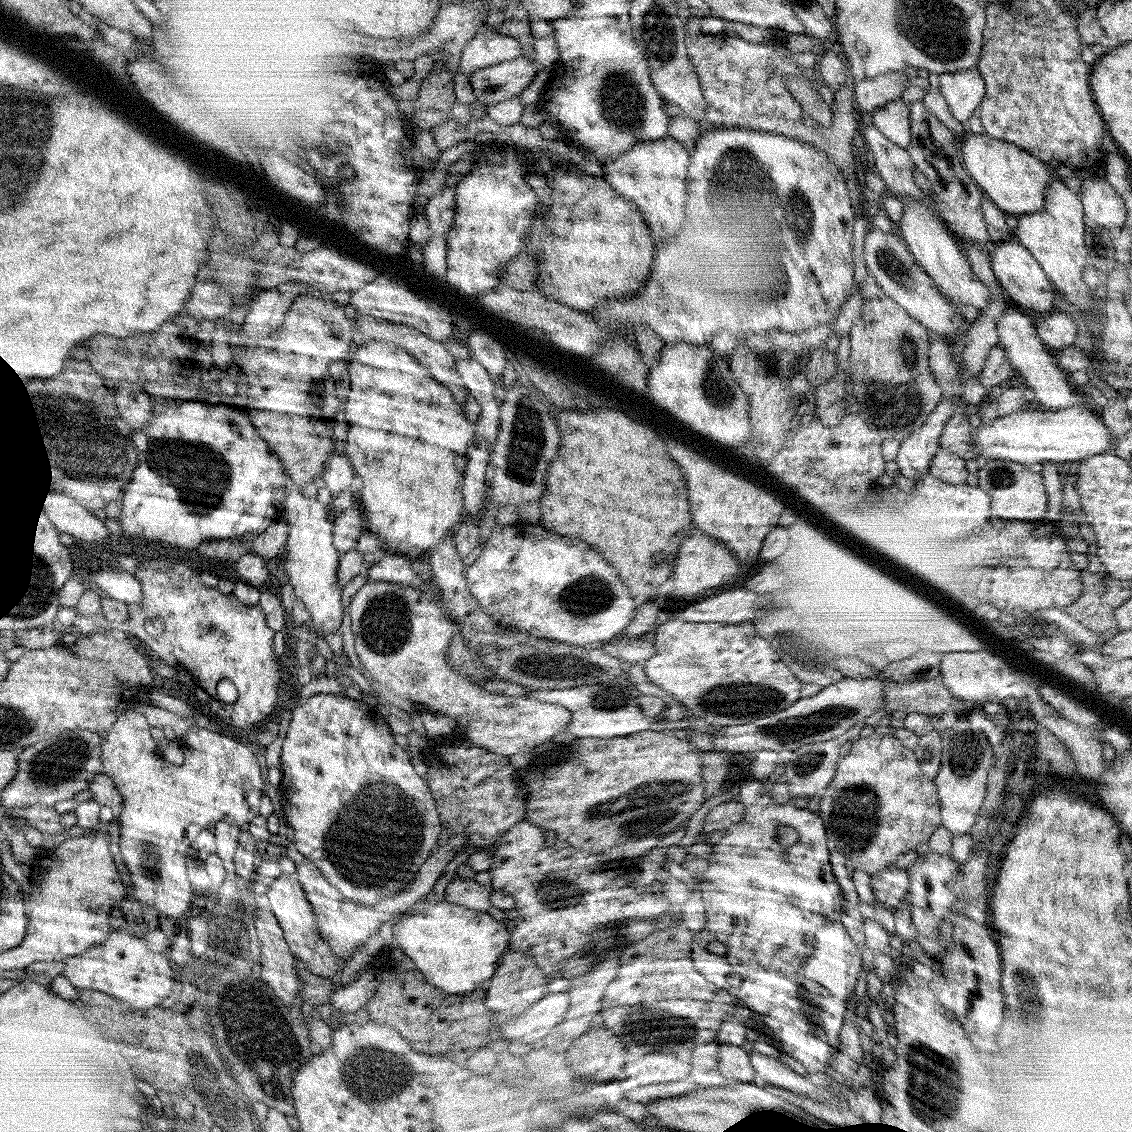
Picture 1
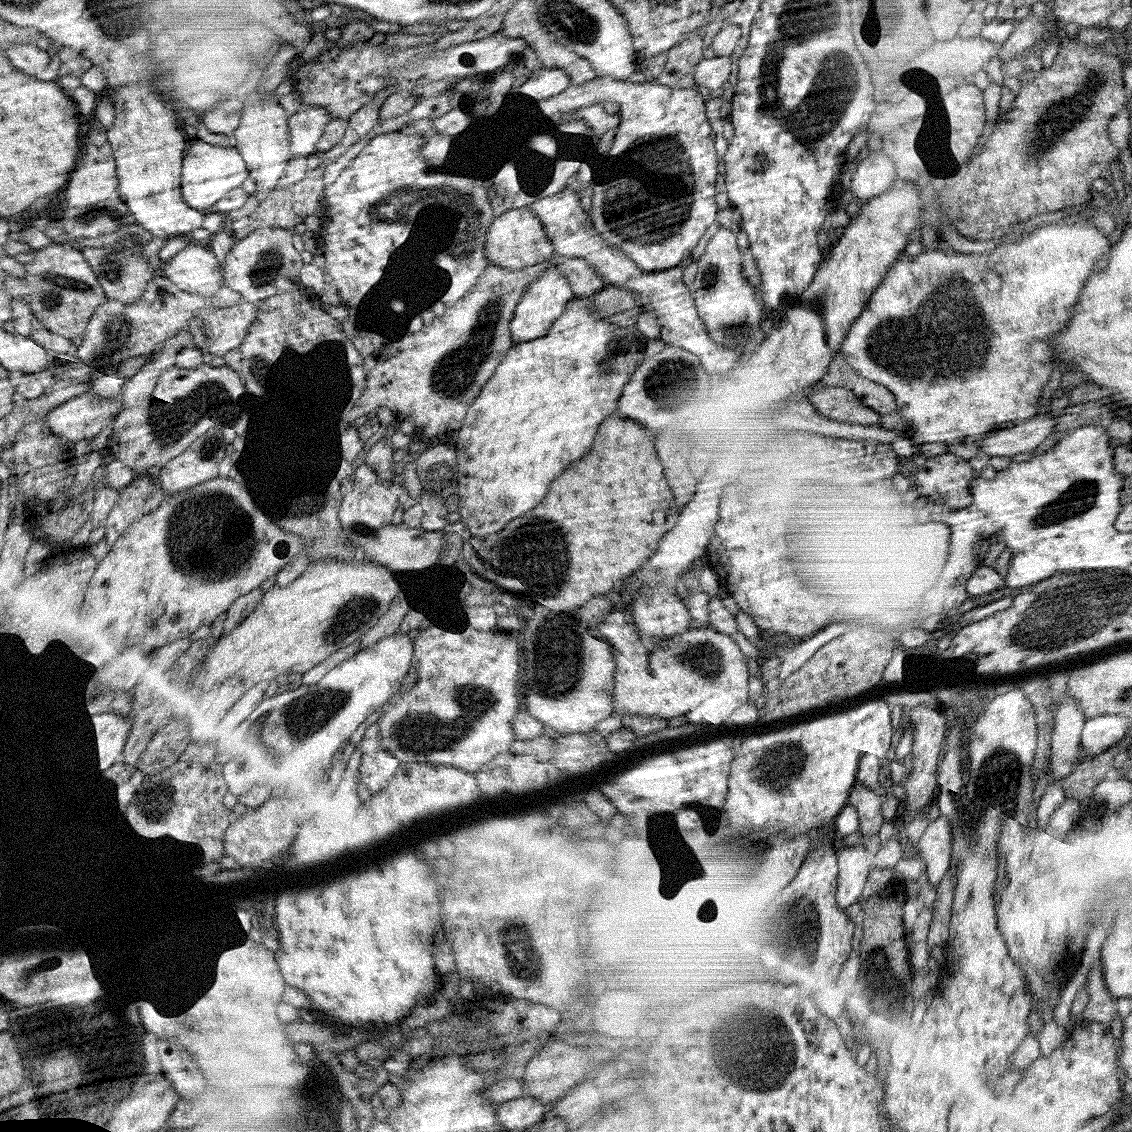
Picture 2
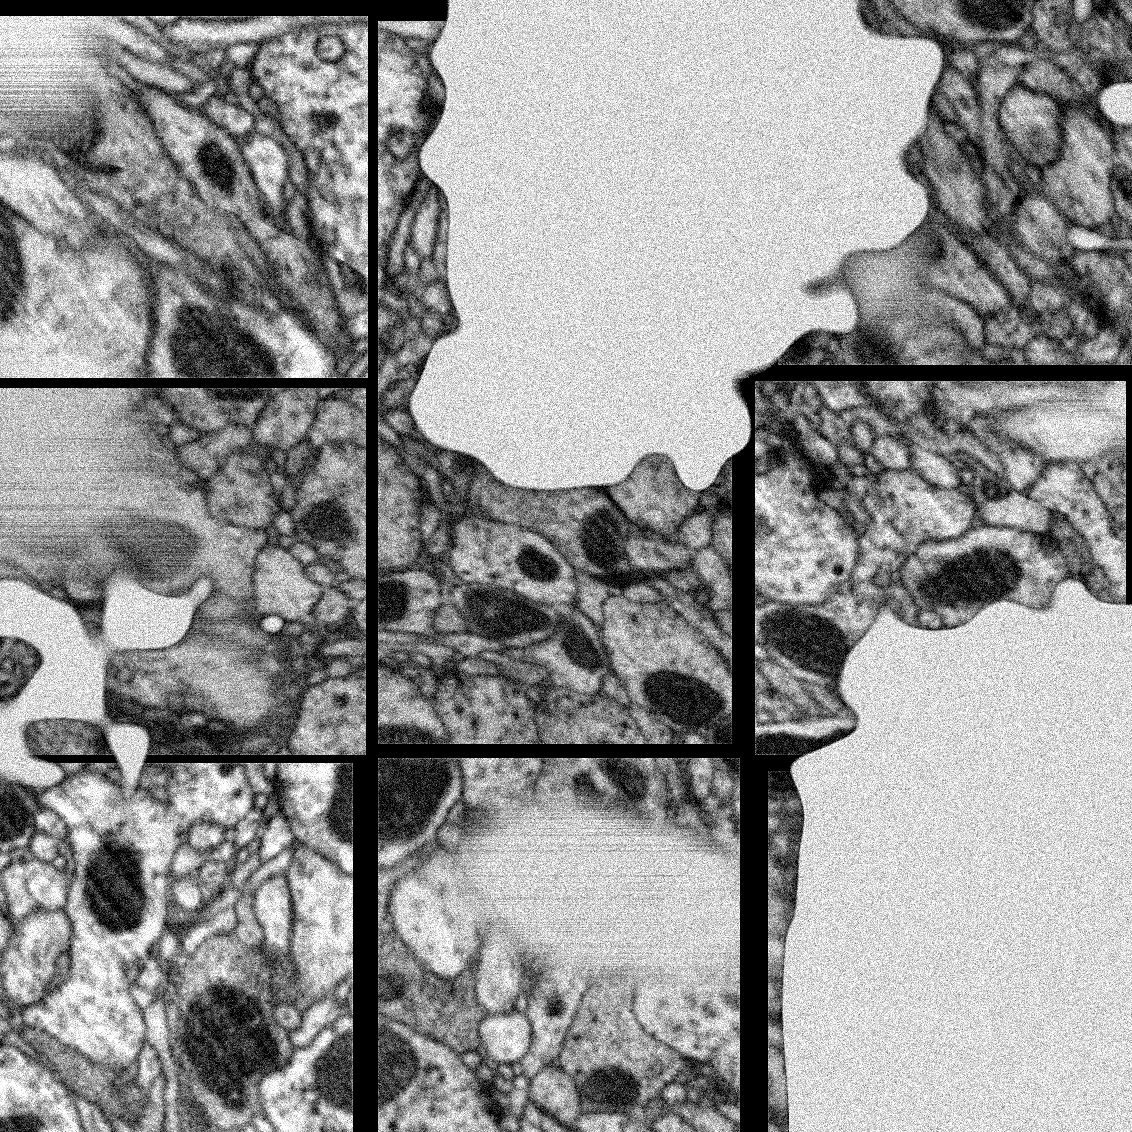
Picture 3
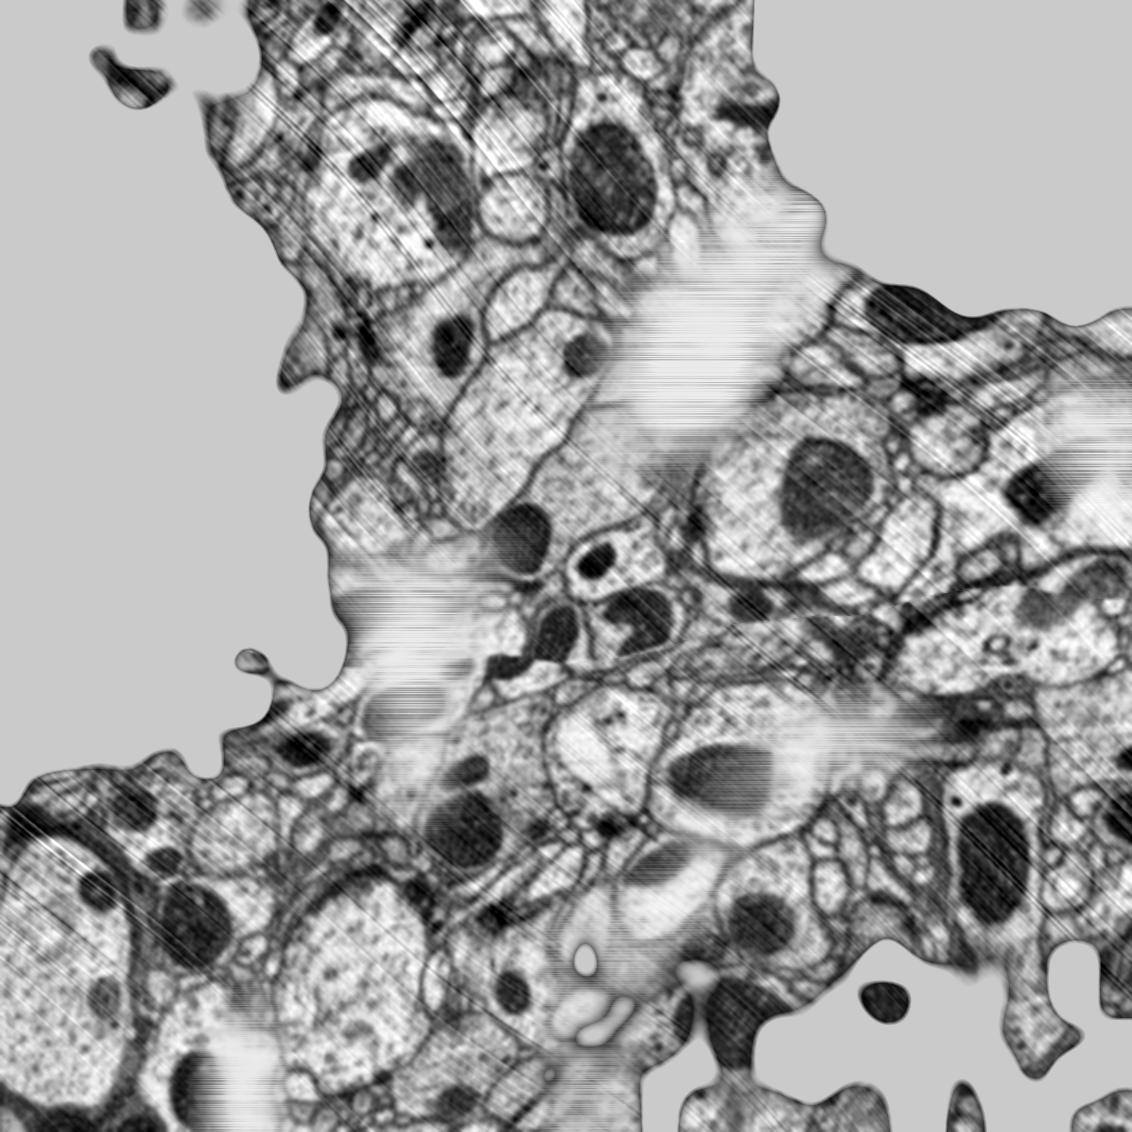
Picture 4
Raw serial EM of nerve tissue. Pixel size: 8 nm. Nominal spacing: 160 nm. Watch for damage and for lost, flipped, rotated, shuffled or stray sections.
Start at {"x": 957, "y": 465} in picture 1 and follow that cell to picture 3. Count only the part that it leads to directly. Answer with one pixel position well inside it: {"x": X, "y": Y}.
{"x": 935, "y": 469}

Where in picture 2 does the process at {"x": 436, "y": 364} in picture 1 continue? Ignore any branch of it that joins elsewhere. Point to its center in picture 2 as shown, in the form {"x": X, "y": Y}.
{"x": 842, "y": 407}

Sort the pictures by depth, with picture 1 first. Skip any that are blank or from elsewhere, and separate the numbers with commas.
1, 3, 4, 2

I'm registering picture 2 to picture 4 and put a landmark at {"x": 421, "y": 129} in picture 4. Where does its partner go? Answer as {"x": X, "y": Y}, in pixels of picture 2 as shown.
{"x": 433, "y": 183}

